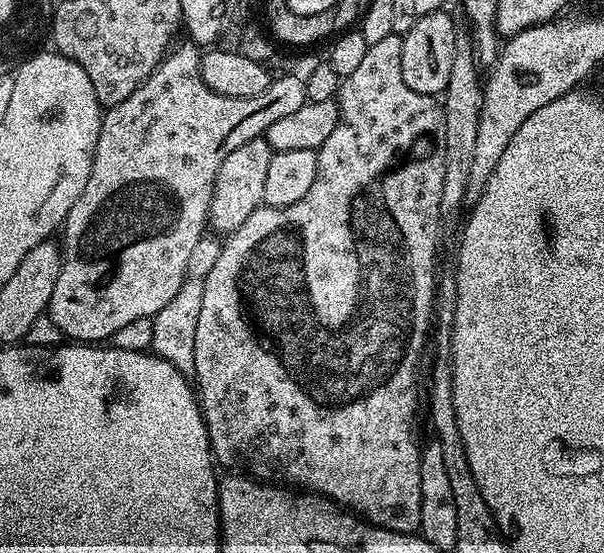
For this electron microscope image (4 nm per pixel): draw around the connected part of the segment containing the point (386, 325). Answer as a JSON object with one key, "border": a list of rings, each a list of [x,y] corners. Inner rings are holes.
{"border":[[[395,33],[395,34],[393,34],[393,35],[389,35],[389,36],[388,36],[388,37],[384,37],[384,38],[383,38],[383,40],[381,40],[381,41],[378,41],[378,42],[377,42],[377,43],[376,43],[376,45],[372,45],[372,46],[371,46],[371,47],[367,47],[367,49],[366,49],[366,52],[365,52],[365,53],[364,53],[364,58],[363,58],[363,59],[361,59],[361,60],[360,60],[360,66],[359,66],[359,67],[358,67],[358,68],[356,68],[356,69],[355,69],[355,70],[354,70],[354,71],[353,71],[353,72],[352,72],[352,73],[348,73],[348,74],[347,74],[347,75],[345,75],[345,76],[344,76],[344,78],[343,78],[343,79],[342,79],[342,80],[341,80],[341,83],[340,83],[340,86],[339,86],[339,88],[338,88],[338,94],[337,94],[337,96],[336,96],[336,102],[337,102],[337,105],[338,105],[338,124],[337,124],[337,125],[336,125],[336,129],[332,129],[332,137],[328,137],[328,141],[324,141],[324,145],[323,145],[323,146],[322,146],[322,147],[320,147],[320,148],[318,148],[318,150],[317,150],[317,152],[318,152],[318,168],[317,168],[317,169],[316,169],[316,181],[312,181],[312,189],[308,189],[308,193],[304,193],[304,197],[300,197],[300,201],[296,201],[296,205],[288,205],[288,206],[287,206],[287,207],[268,207],[268,206],[265,206],[265,205],[263,205],[263,206],[261,206],[261,207],[257,207],[257,208],[256,208],[256,210],[254,210],[254,212],[253,212],[253,213],[252,213],[252,217],[248,217],[248,221],[244,221],[244,225],[240,225],[240,229],[236,229],[236,230],[235,230],[235,231],[231,231],[231,232],[229,232],[229,235],[228,235],[228,238],[227,238],[227,239],[230,239],[230,240],[228,240],[228,241],[227,241],[227,239],[226,239],[226,240],[225,240],[225,243],[224,243],[224,244],[223,244],[223,245],[222,245],[222,252],[221,252],[221,253],[220,253],[220,255],[219,255],[219,256],[218,256],[218,258],[217,258],[217,260],[216,260],[216,265],[214,265],[214,266],[213,266],[213,268],[212,268],[212,269],[211,269],[211,270],[209,270],[209,272],[208,272],[208,275],[207,275],[207,276],[206,276],[206,278],[204,278],[204,279],[203,279],[203,285],[204,285],[204,299],[203,299],[203,308],[202,308],[202,310],[201,310],[201,311],[200,311],[200,317],[198,317],[198,318],[197,318],[197,326],[196,326],[196,357],[195,357],[195,358],[194,358],[194,370],[193,370],[193,372],[192,372],[192,379],[193,379],[193,382],[194,382],[194,383],[195,383],[195,384],[196,384],[196,394],[197,394],[197,396],[198,396],[198,401],[199,401],[199,404],[200,404],[200,406],[201,406],[201,408],[202,408],[202,416],[203,416],[203,417],[204,417],[204,421],[205,421],[205,422],[206,422],[206,428],[207,428],[207,429],[208,429],[208,437],[209,437],[209,438],[210,438],[210,451],[211,451],[211,452],[212,452],[212,453],[213,453],[213,454],[214,454],[214,458],[215,458],[215,460],[216,460],[216,463],[217,463],[217,466],[218,466],[218,467],[219,467],[219,468],[222,468],[222,467],[230,467],[230,468],[226,468],[226,469],[237,469],[237,470],[238,470],[238,471],[239,471],[239,472],[242,472],[242,473],[246,473],[246,472],[249,472],[249,474],[250,474],[250,475],[251,475],[251,476],[253,476],[253,478],[254,478],[254,479],[255,479],[255,480],[258,480],[258,481],[269,481],[269,482],[271,482],[271,483],[273,483],[273,484],[275,484],[275,485],[289,485],[289,486],[290,486],[290,487],[291,487],[291,488],[294,488],[294,489],[301,489],[301,490],[302,490],[302,491],[303,491],[303,492],[306,492],[306,493],[313,493],[313,494],[315,494],[315,495],[320,495],[320,496],[322,496],[322,498],[323,498],[323,499],[328,499],[328,500],[330,500],[330,502],[331,502],[331,503],[337,503],[337,504],[338,504],[338,506],[339,506],[339,508],[342,508],[342,509],[345,509],[345,510],[346,510],[346,511],[347,511],[347,512],[350,512],[350,513],[353,513],[353,514],[354,514],[354,515],[355,515],[355,516],[358,516],[358,517],[361,517],[361,518],[362,518],[362,519],[363,519],[363,520],[365,520],[365,522],[367,522],[367,523],[373,523],[373,524],[374,524],[374,526],[376,526],[376,527],[383,527],[383,528],[384,528],[384,529],[388,529],[388,530],[389,530],[389,531],[398,531],[398,532],[400,532],[400,534],[401,534],[401,535],[408,535],[408,534],[411,534],[411,533],[414,533],[414,532],[417,532],[417,531],[418,531],[418,526],[419,526],[419,525],[420,525],[420,457],[421,457],[421,456],[422,456],[422,447],[421,447],[421,446],[420,446],[420,442],[419,442],[419,443],[418,443],[418,435],[417,435],[417,433],[416,433],[416,432],[414,432],[414,418],[416,418],[416,417],[417,417],[417,415],[418,415],[418,366],[420,366],[420,365],[421,365],[421,363],[422,363],[422,350],[424,350],[424,349],[425,349],[425,347],[428,347],[428,336],[429,336],[429,335],[430,335],[430,334],[431,334],[431,331],[432,331],[432,320],[433,320],[433,319],[434,319],[434,318],[435,318],[435,314],[434,314],[434,306],[435,306],[435,304],[436,304],[436,274],[435,274],[435,275],[434,275],[434,266],[436,266],[436,265],[437,265],[437,263],[438,263],[438,226],[440,226],[440,225],[441,225],[441,223],[442,223],[442,222],[444,222],[444,216],[443,216],[443,214],[442,214],[442,210],[441,210],[441,209],[440,209],[440,193],[444,193],[444,113],[443,113],[443,112],[442,112],[442,105],[441,105],[441,102],[439,102],[439,100],[438,100],[438,99],[437,99],[437,98],[435,98],[435,96],[433,96],[433,95],[425,95],[425,94],[424,94],[424,93],[416,93],[416,92],[415,92],[415,91],[413,91],[413,90],[412,90],[412,89],[408,89],[408,85],[404,85],[404,73],[400,73],[400,49],[401,49],[401,48],[402,48],[402,35],[401,35],[401,34],[398,34],[398,33]]]}

